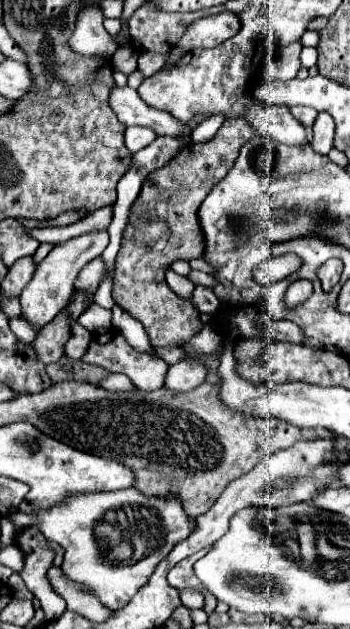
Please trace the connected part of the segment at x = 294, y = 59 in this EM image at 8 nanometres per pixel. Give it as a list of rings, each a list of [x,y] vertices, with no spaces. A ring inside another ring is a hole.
[[[301,40],[291,42],[289,46],[281,48],[279,58],[268,57],[263,65],[263,75],[271,80],[291,80],[297,76],[297,70],[301,68]]]

